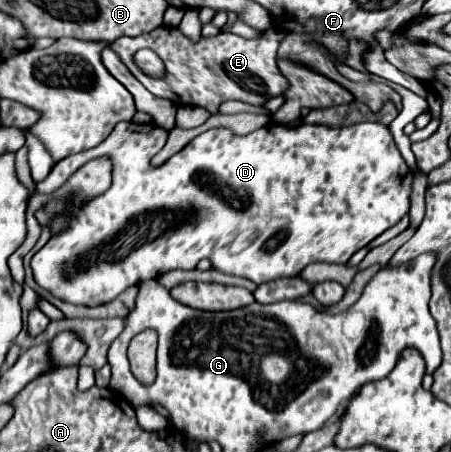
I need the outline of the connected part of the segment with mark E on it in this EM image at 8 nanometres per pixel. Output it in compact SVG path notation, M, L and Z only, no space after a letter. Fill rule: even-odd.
M159 26L153 32L135 36L135 38L117 38L111 50L123 60L123 64L131 70L131 74L155 96L169 98L173 94L173 102L183 106L201 106L211 114L217 112L221 102L239 100L253 106L263 106L269 98L283 94L289 86L285 76L277 68L277 48L285 38L283 32L269 28L261 32L257 38L241 38L235 34L217 34L209 38L201 38L197 42L189 40L179 28ZM149 48L153 50L165 64L165 76L153 78L141 72L135 64L133 56L137 50Z

